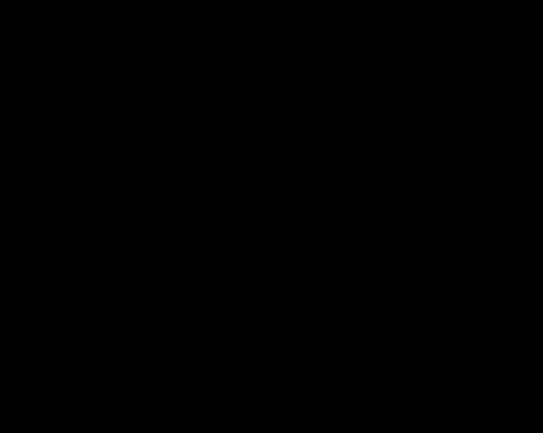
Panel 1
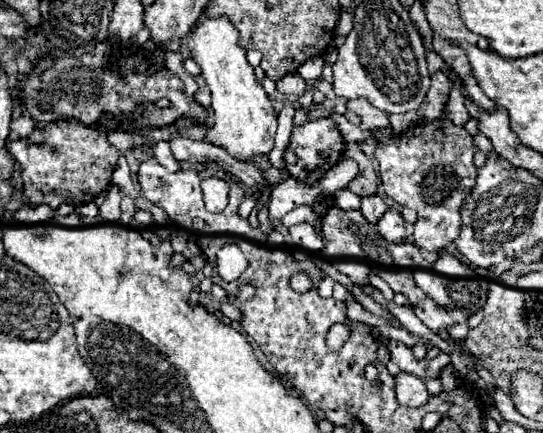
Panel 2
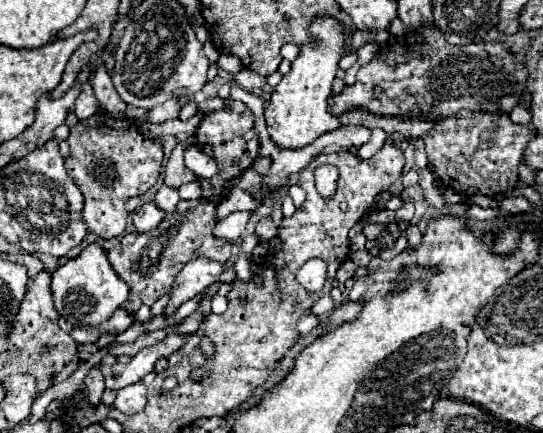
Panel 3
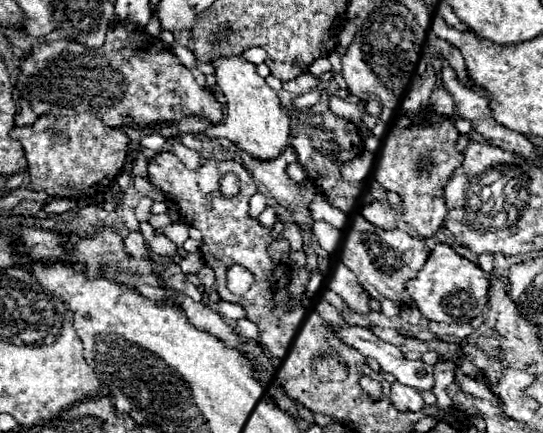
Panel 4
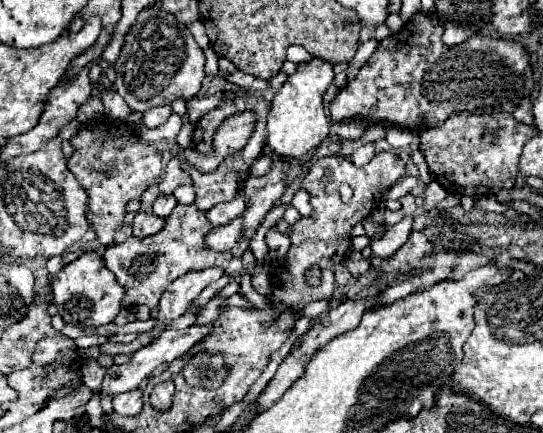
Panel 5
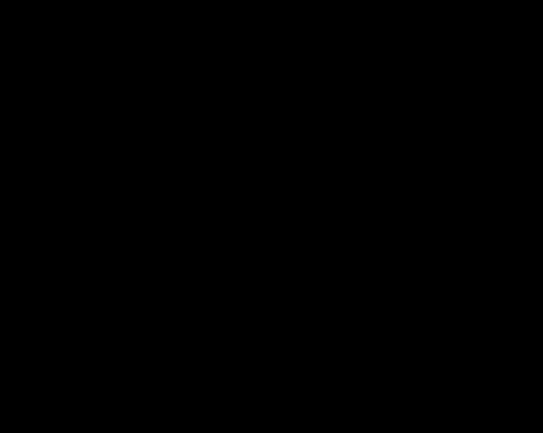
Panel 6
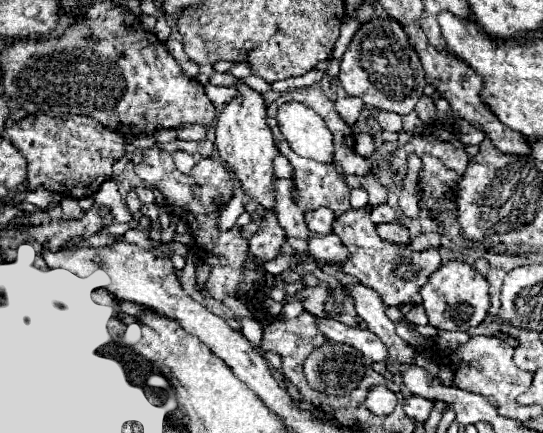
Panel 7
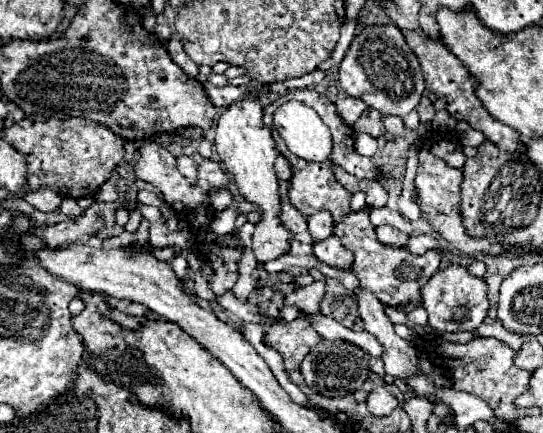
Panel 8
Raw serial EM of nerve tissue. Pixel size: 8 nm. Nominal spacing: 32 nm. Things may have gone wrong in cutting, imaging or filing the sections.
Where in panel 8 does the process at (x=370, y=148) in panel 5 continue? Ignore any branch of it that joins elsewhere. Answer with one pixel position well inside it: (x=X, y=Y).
(x=189, y=171)

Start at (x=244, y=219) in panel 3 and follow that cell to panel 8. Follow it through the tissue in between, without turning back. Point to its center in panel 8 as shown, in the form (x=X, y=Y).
(x=332, y=251)

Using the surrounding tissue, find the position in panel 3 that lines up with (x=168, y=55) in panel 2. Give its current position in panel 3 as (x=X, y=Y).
(x=373, y=47)

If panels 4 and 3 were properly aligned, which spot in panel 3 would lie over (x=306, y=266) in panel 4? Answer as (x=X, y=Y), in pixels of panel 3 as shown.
(x=252, y=259)

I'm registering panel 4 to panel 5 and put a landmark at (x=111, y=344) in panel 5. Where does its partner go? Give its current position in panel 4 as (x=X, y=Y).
(x=424, y=341)

